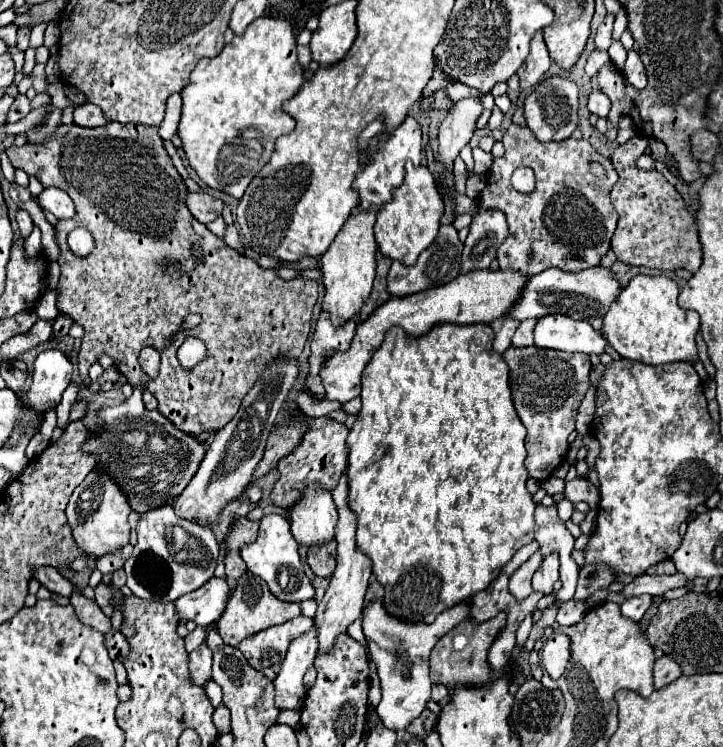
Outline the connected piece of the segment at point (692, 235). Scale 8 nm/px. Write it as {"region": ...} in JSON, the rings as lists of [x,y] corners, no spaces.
{"region":[[[637,134],[625,144],[617,146],[611,156],[611,164],[619,174],[619,180],[611,190],[611,202],[619,214],[611,248],[617,258],[629,266],[645,266],[655,270],[685,268],[695,272],[701,264],[701,242],[693,224],[693,214],[685,210],[683,198],[661,172],[641,170],[635,166],[635,160],[645,152],[647,146],[649,140]]]}

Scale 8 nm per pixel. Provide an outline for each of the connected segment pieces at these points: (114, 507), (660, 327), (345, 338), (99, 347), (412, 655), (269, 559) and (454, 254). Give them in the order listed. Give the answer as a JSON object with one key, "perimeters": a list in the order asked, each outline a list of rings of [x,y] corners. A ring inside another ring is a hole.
{"perimeters":[[[[93,468],[69,498],[67,522],[73,530],[77,546],[83,548],[87,554],[99,558],[107,552],[123,548],[129,542],[129,512],[131,506],[127,498],[121,494],[119,486],[111,482],[111,474],[107,474],[103,468]]],[[[637,274],[627,288],[621,290],[603,318],[603,334],[621,358],[643,364],[669,364],[669,362],[697,362],[695,336],[699,330],[699,314],[677,306],[679,286],[667,276]]],[[[321,312],[321,316],[315,322],[315,332],[311,336],[311,356],[309,356],[309,374],[305,378],[305,388],[313,394],[315,400],[323,398],[323,382],[321,382],[321,366],[325,358],[331,358],[335,352],[347,352],[351,346],[351,340],[355,336],[357,318],[351,318],[351,322],[345,322],[343,326],[335,328],[331,320],[327,318],[327,312]]],[[[109,122],[101,128],[59,124],[57,130],[39,144],[9,146],[7,156],[13,168],[35,176],[45,188],[57,186],[65,190],[77,206],[77,214],[71,220],[61,220],[55,226],[57,246],[61,250],[57,260],[61,266],[57,310],[71,316],[85,330],[77,364],[83,384],[89,384],[89,366],[97,362],[101,354],[107,354],[113,358],[117,370],[127,376],[129,384],[135,388],[143,384],[157,398],[157,410],[171,420],[175,428],[189,434],[217,432],[237,414],[243,396],[259,380],[271,358],[277,354],[297,358],[303,352],[311,330],[313,306],[319,298],[317,282],[301,276],[283,280],[275,270],[263,270],[255,260],[229,248],[199,224],[185,206],[187,188],[171,164],[157,128],[119,122]],[[77,226],[87,228],[95,238],[95,250],[87,258],[73,256],[67,246],[67,234]],[[191,312],[201,314],[201,324],[195,330],[179,330],[183,318]],[[169,336],[175,336],[175,340],[167,346]],[[189,336],[199,338],[207,346],[207,356],[193,370],[183,368],[177,360],[177,350]],[[145,346],[161,352],[161,368],[155,380],[137,366],[139,352]]],[[[381,598],[365,604],[363,608],[363,634],[367,640],[367,652],[373,664],[377,666],[377,676],[381,680],[383,698],[377,706],[381,722],[391,730],[405,730],[421,712],[425,710],[427,700],[431,698],[431,680],[429,680],[429,652],[441,636],[445,636],[453,626],[467,618],[469,606],[459,604],[451,610],[445,610],[431,624],[409,624],[391,618],[383,608]]],[[[269,514],[269,516],[261,518],[261,528],[259,528],[257,540],[241,548],[241,558],[249,572],[253,572],[255,576],[259,576],[267,582],[267,586],[275,598],[279,598],[283,602],[301,602],[301,600],[315,598],[315,588],[303,572],[297,548],[299,548],[299,544],[295,542],[295,538],[291,534],[289,522],[279,514]]],[[[441,226],[435,242],[419,256],[415,266],[403,266],[401,262],[391,264],[391,270],[387,276],[389,294],[401,298],[401,296],[409,296],[409,294],[451,282],[453,278],[459,276],[459,270],[461,270],[461,250],[463,250],[463,242],[457,238],[457,230],[453,226]]]]}

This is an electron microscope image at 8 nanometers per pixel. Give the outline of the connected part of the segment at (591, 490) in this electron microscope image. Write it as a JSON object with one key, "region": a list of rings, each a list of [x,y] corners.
{"region":[[[583,478],[565,482],[563,496],[565,496],[565,500],[569,500],[573,504],[587,502],[591,506],[591,510],[597,510],[597,506],[599,506],[599,490],[589,480],[583,480]]]}

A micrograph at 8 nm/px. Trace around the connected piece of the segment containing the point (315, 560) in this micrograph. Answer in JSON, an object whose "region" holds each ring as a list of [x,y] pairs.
{"region":[[[331,540],[327,546],[315,546],[315,550],[309,550],[307,562],[317,576],[331,578],[335,570],[335,540]]]}

